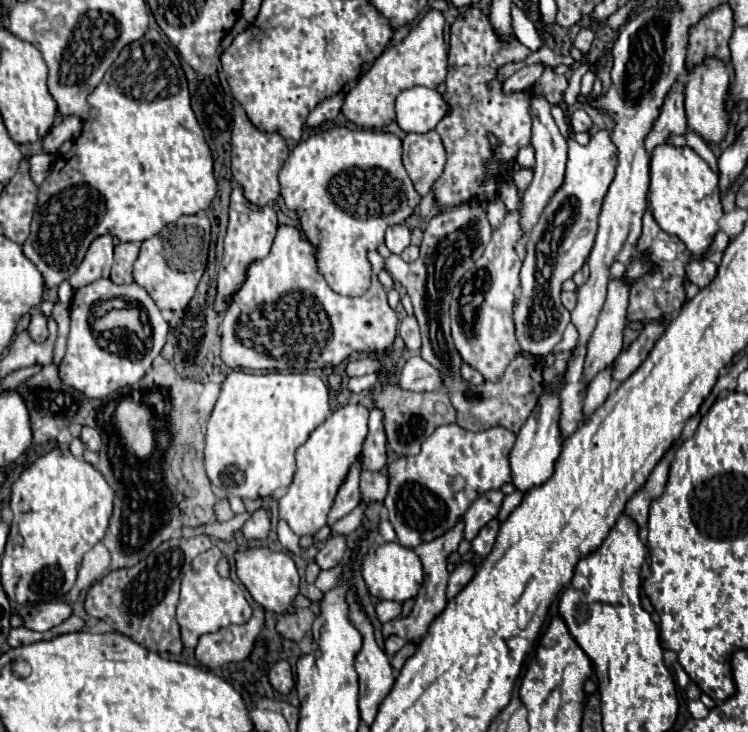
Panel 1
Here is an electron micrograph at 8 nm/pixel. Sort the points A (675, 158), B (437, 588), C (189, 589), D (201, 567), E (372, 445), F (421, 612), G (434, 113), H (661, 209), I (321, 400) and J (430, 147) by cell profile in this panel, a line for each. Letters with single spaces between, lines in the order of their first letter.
A H
B F
C D
E
G
I
J

